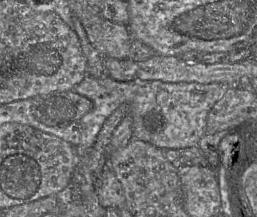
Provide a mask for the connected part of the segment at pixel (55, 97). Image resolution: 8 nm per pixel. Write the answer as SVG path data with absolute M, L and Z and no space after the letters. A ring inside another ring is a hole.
M72 90L32 98L33 115L43 124L65 128L93 109L93 102Z

